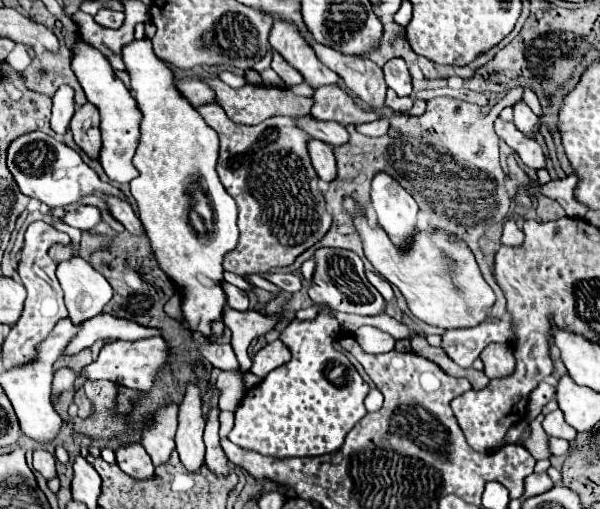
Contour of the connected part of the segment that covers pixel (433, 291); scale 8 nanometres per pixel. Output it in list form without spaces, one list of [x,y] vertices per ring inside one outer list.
[[[350,197],[344,199],[344,207],[356,217],[354,225],[362,235],[364,255],[374,265],[376,273],[400,289],[414,317],[440,329],[468,329],[488,319],[488,311],[494,305],[496,295],[482,279],[478,263],[464,241],[448,237],[440,231],[430,235],[418,233],[412,253],[404,257],[404,253],[396,253],[396,247],[388,241],[388,237],[384,237],[380,227],[370,227],[370,223],[356,213],[356,205]]]

